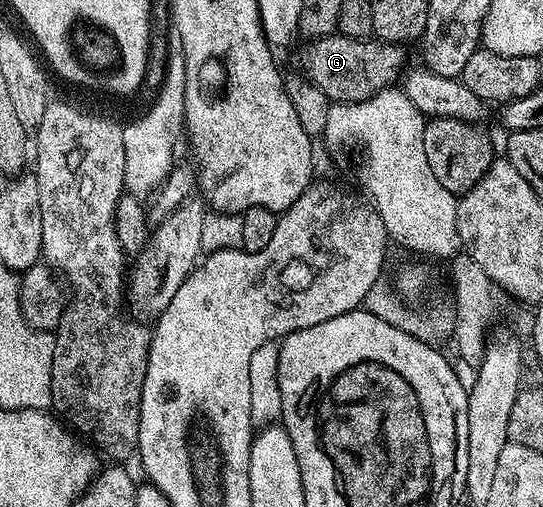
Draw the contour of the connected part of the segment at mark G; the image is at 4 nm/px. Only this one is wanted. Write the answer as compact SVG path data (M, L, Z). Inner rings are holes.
M340 34L314 39L305 48L301 56L301 68L306 80L309 80L330 102L361 103L385 88L392 88L402 79L406 71L406 49L400 44L389 44L385 40L370 38L356 40Z

